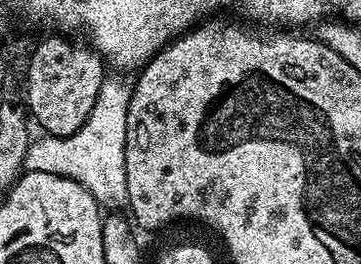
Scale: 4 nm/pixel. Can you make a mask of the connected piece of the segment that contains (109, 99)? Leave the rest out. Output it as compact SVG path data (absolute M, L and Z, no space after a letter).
M110 82L98 94L96 105L84 125L71 135L46 135L31 142L22 162L26 171L52 173L80 184L106 209L114 209L126 197L126 114L128 95Z

